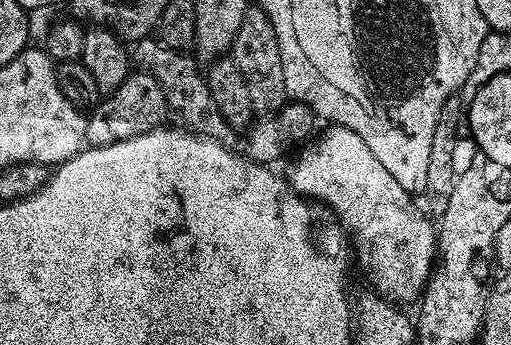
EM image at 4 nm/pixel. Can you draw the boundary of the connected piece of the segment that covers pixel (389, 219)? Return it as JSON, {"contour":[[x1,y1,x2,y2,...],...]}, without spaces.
{"contour":[[330,124,326,130,320,130,297,152,287,182,294,192,302,198,319,200,331,207,337,215,340,226,351,238,354,250,359,253,361,263,367,267,372,288,390,302,418,300,425,290,437,259,437,232,433,221,419,213,412,194,403,189,399,181,392,177,371,147,357,133,346,126]]}

